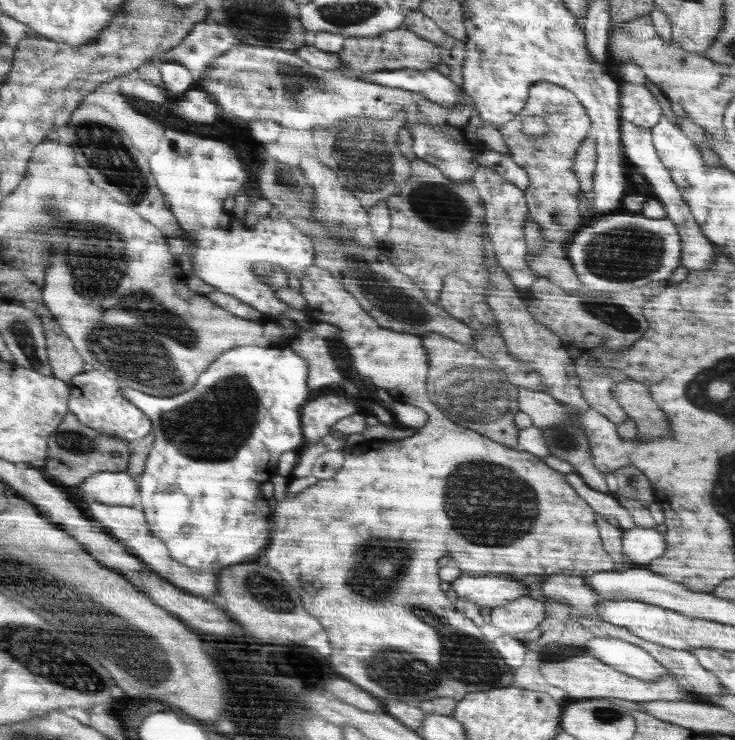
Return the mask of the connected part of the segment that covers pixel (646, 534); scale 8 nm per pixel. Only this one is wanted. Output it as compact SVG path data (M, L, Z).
M632 528L624 529L622 535L622 550L623 554L628 558L628 562L634 564L635 566L646 567L656 560L659 556L664 555L666 551L666 541L665 536L660 535L656 528Z

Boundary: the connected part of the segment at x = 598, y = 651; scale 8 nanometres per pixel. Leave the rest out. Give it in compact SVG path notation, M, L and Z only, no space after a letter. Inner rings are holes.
M593 637L586 641L581 650L584 649L604 664L645 681L657 681L662 675L674 675L647 650L622 639Z

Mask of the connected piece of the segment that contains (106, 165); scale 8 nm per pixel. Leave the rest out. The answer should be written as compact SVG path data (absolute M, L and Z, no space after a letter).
M84 100L80 108L74 112L71 123L70 147L75 148L79 165L88 168L92 180L96 180L96 184L100 184L100 188L108 188L108 192L116 200L120 200L120 202L124 202L127 205L132 204L142 216L148 216L148 220L152 220L156 226L163 229L166 237L182 237L187 242L187 248L178 257L178 260L181 268L188 274L191 274L191 256L197 249L197 245L180 228L175 212L167 204L165 192L158 186L158 180L152 174L152 168L150 168L148 163L147 155L134 146L134 142L120 128L120 124L116 122L112 112L109 112L100 104Z

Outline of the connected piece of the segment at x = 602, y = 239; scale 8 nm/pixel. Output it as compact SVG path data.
M614 211L605 215L590 217L587 223L575 232L565 257L569 259L578 280L587 290L596 292L623 292L650 284L650 282L668 281L674 269L681 266L682 238L678 226L668 217L653 219L640 212Z

